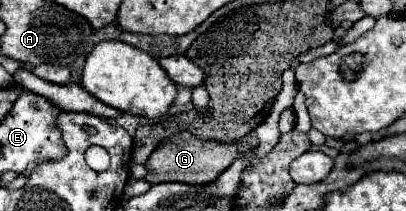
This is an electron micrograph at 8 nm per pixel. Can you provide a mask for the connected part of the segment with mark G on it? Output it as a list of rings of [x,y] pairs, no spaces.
[[[179,131],[175,133],[171,139],[165,139],[157,145],[157,149],[149,155],[145,169],[145,181],[149,183],[165,183],[165,181],[181,181],[181,183],[211,183],[213,179],[217,179],[217,175],[221,171],[225,171],[225,167],[229,167],[229,163],[233,163],[233,159],[241,153],[247,153],[253,145],[257,145],[257,137],[251,131],[249,135],[241,137],[239,141],[233,143],[217,143],[217,141],[203,141],[187,131]]]

